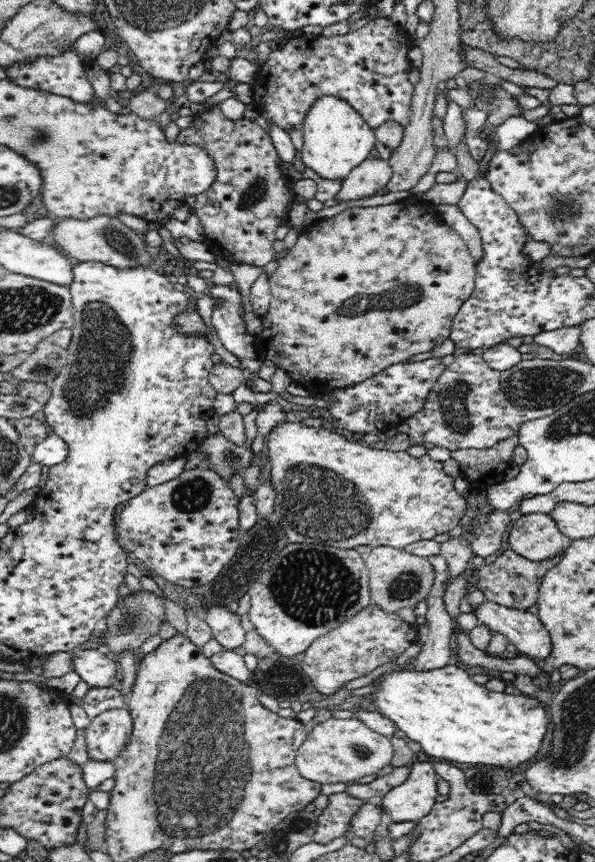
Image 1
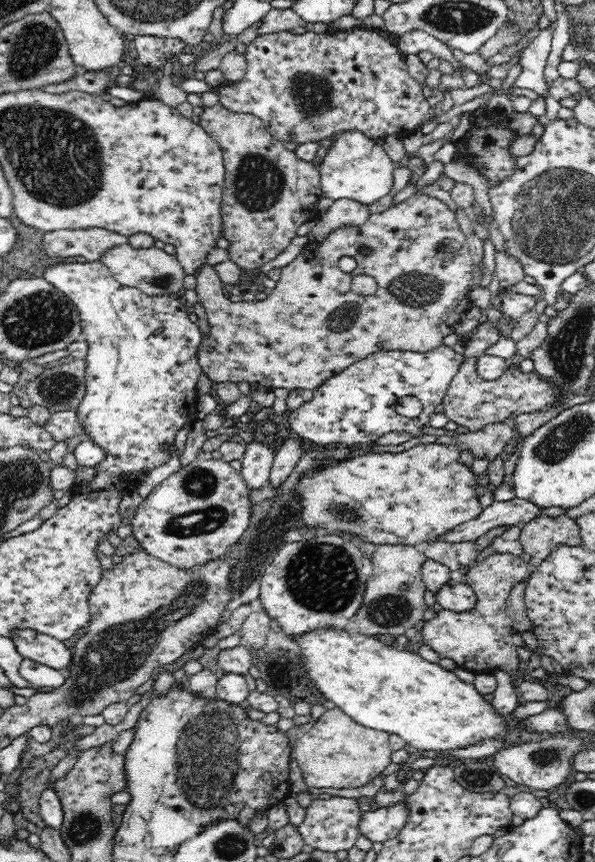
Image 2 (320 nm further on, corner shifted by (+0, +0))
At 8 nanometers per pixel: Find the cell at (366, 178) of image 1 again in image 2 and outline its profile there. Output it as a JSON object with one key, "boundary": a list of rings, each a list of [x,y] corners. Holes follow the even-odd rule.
{"boundary":[[[350,199],[335,200],[334,204],[320,215],[316,226],[309,233],[309,242],[321,243],[331,232],[342,227],[362,226],[370,216],[368,207]]]}

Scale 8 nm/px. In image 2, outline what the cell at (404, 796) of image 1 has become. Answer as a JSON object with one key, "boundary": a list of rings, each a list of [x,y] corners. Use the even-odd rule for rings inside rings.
{"boundary":[[[396,803],[391,807],[377,808],[363,812],[358,824],[359,835],[362,835],[372,842],[384,842],[394,838],[408,816],[408,809],[404,803]]]}

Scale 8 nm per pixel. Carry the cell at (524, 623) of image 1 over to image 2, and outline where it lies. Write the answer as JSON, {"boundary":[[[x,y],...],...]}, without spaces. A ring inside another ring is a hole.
{"boundary":[[[452,577],[444,586],[440,586],[436,592],[436,603],[443,610],[455,611],[456,613],[472,610],[476,605],[476,595],[470,585],[464,583],[458,577]]]}

